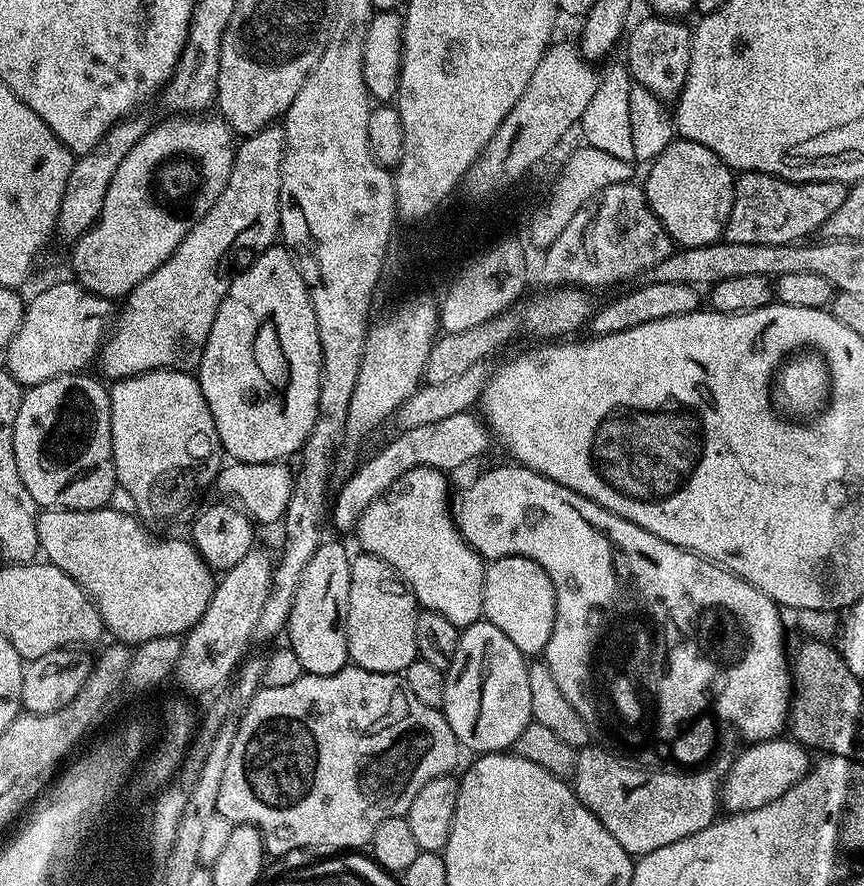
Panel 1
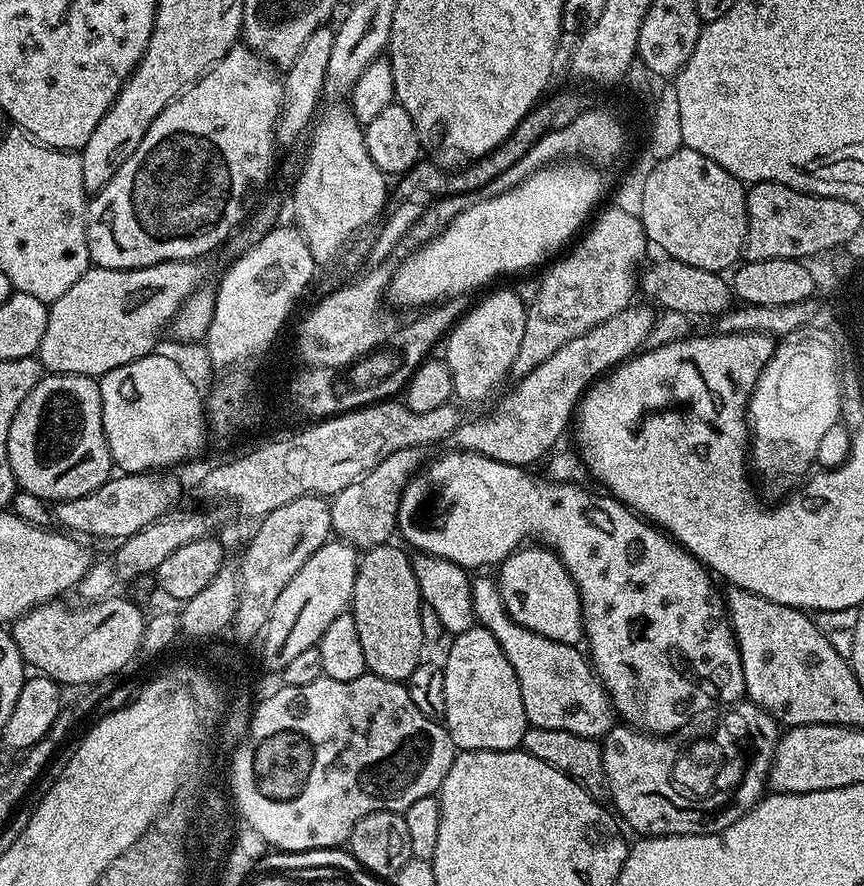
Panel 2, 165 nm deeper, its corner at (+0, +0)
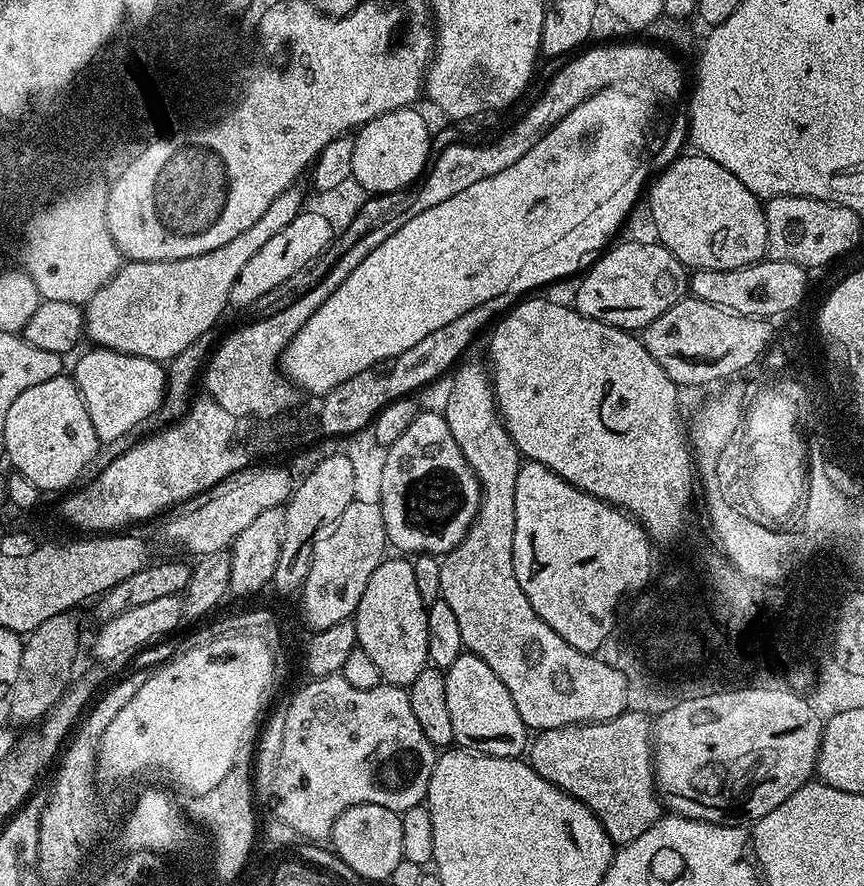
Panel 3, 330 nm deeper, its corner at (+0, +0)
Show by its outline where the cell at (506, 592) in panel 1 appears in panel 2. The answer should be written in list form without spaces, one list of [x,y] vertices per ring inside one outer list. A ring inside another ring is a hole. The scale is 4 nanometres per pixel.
[[[521,546],[503,557],[501,564],[504,565],[500,568],[498,583],[502,602],[514,622],[554,642],[576,646],[584,640],[584,615],[578,586],[551,548]]]

